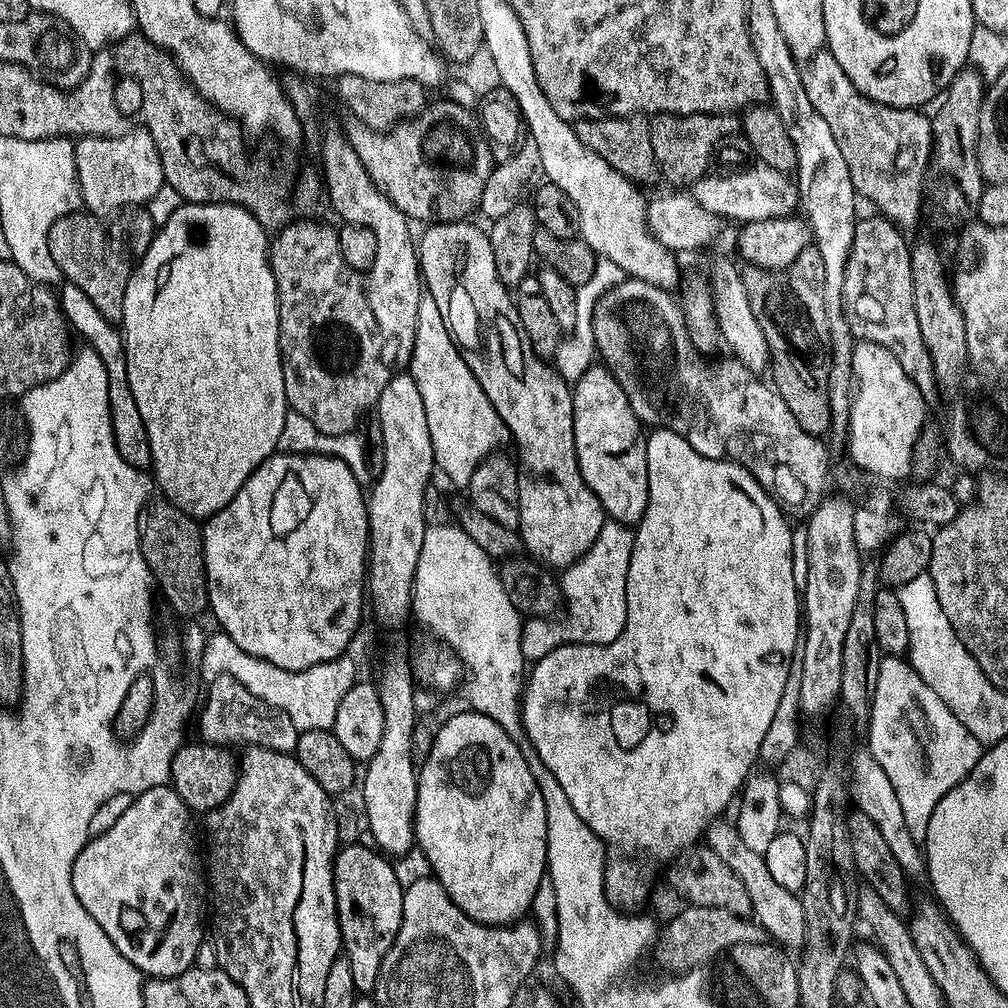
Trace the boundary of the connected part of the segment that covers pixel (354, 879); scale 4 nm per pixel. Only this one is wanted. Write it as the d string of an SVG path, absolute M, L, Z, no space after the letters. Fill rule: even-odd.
M346 844L337 851L332 862L340 943L354 973L357 993L372 994L376 991L380 963L402 926L404 888L379 851L368 849L364 844Z

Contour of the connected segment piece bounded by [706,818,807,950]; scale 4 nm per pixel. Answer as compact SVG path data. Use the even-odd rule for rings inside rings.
M721 818L709 826L706 833L707 847L712 848L714 854L718 854L718 858L722 858L722 862L726 862L726 866L730 866L734 874L738 874L738 878L742 878L742 886L746 886L746 894L750 894L752 916L765 933L785 949L803 949L807 924L801 897L797 893L786 890L780 883L774 882L763 855L750 850L742 842L735 823L728 821L727 824L726 821L727 819Z

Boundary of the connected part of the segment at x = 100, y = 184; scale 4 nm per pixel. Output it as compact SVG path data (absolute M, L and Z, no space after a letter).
M143 128L131 129L121 136L81 137L74 150L78 194L91 215L106 218L118 211L143 205L164 184L157 148Z

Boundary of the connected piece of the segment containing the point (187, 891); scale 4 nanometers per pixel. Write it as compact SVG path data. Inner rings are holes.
M159 784L139 793L133 799L130 810L126 810L126 814L122 814L122 818L118 818L118 822L114 822L114 826L110 826L110 830L106 830L101 836L91 837L78 854L78 858L74 858L72 885L74 886L74 894L78 894L78 902L82 902L86 914L90 914L90 918L94 918L98 922L98 926L102 926L102 930L106 930L106 938L110 938L110 942L114 942L118 951L148 978L177 976L193 967L196 963L198 946L202 942L202 936L200 936L202 864L201 861L200 864L196 861L196 836L192 833L192 820L194 820L194 813L188 809L186 802L182 802L182 798L178 798L176 791L168 784Z

